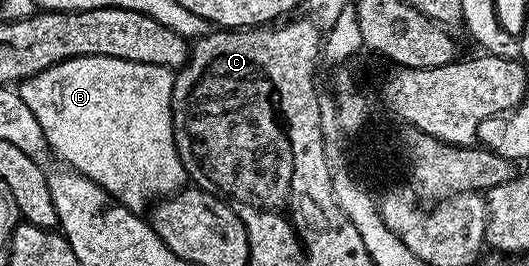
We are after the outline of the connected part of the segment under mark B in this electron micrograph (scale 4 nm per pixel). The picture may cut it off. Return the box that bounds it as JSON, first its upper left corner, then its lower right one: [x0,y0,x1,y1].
[19,57,186,211]

